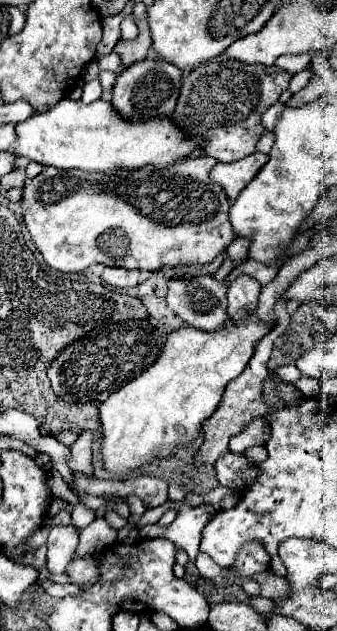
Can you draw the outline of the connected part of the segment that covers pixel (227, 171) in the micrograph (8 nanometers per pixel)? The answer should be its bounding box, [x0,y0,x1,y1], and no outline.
[211,153,269,199]

